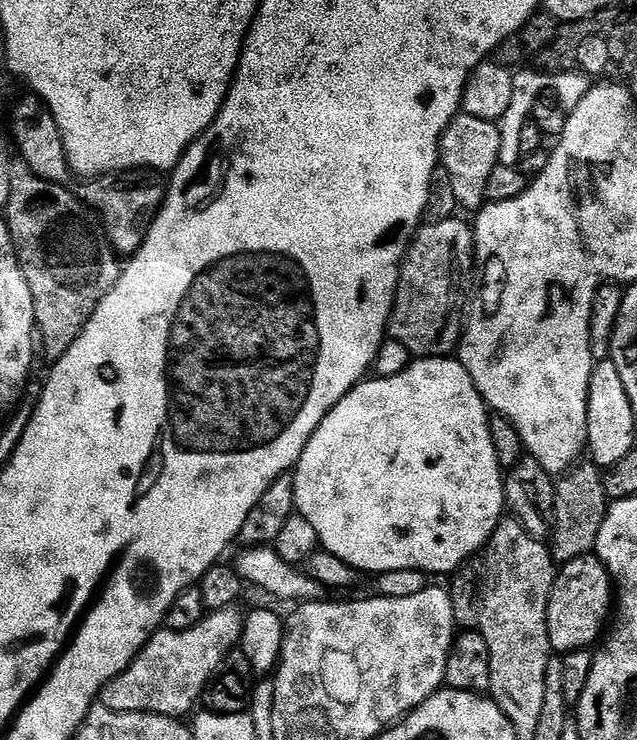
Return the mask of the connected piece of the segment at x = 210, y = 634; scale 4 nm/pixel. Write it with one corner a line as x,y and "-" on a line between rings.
231,606
209,611
204,620
198,622
198,626
190,626
190,630
165,627
153,632
130,666
104,686
99,703
115,712
149,712
184,718
195,704
197,707
201,703
204,687
221,662
239,645
245,613
238,609

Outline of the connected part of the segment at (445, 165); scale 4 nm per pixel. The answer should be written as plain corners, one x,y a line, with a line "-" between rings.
458,114
440,139
440,164
443,175
451,184
457,205
476,210
485,203
486,182
500,164
502,138
499,123

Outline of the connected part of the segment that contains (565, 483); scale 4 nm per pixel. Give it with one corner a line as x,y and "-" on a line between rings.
591,461
577,463
557,481
549,552
558,566
563,566
574,558
587,556
595,549
598,531
601,530
609,507
603,473

